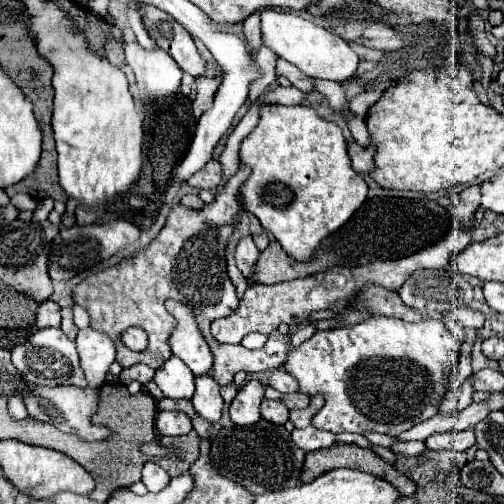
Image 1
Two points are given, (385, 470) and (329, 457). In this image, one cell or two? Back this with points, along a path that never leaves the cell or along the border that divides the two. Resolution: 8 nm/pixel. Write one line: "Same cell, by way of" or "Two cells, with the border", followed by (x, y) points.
Same cell, by way of (358, 460)

